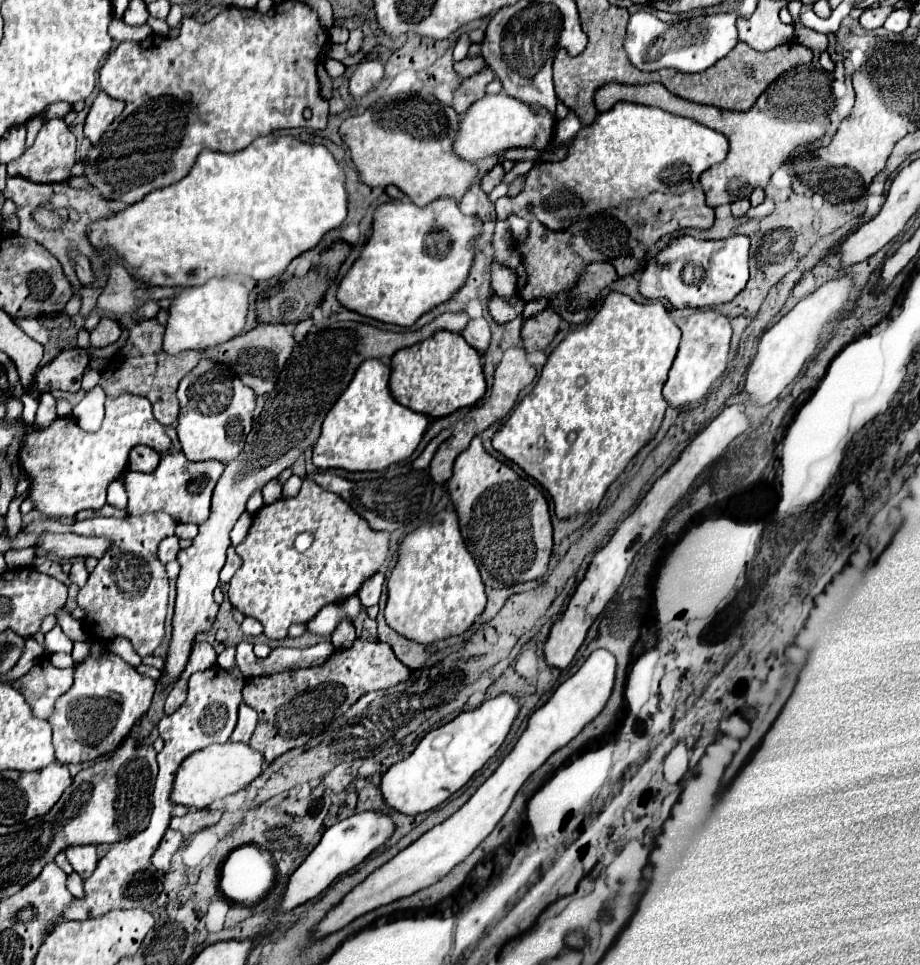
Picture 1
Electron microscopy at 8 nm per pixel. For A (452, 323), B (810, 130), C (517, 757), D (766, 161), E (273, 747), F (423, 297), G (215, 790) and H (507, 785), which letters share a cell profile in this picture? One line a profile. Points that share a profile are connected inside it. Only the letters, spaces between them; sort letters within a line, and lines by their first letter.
A
B D
C H
E
F
G

